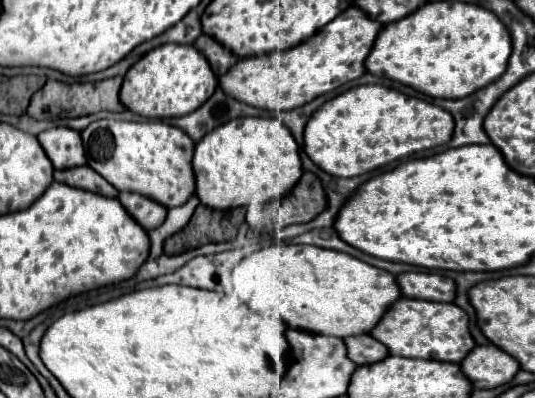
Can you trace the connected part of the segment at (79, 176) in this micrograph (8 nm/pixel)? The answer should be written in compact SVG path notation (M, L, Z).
M87 165L67 169L67 171L55 171L55 181L83 189L83 191L91 191L91 193L97 193L103 197L117 197L119 195L119 191L113 185L109 185L99 173L95 173Z

